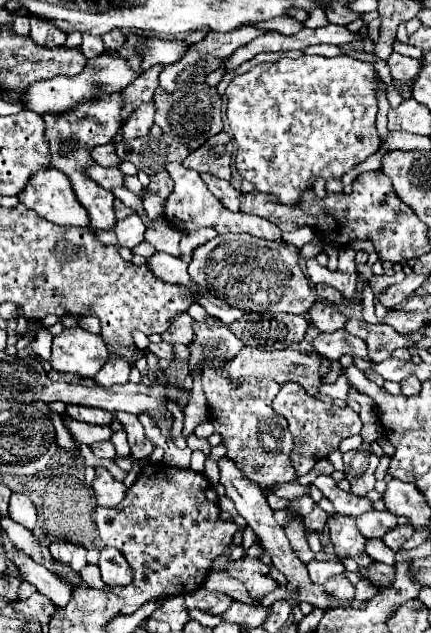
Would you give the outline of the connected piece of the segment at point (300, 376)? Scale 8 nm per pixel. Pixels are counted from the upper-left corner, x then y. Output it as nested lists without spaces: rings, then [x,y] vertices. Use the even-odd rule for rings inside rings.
[[[301,341],[301,343],[289,345],[283,351],[257,351],[257,349],[251,349],[251,347],[243,347],[241,353],[235,359],[227,361],[227,365],[221,365],[217,371],[225,371],[231,381],[239,381],[243,377],[265,377],[265,379],[273,379],[277,383],[297,381],[297,383],[303,385],[303,389],[307,393],[317,395],[319,385],[321,385],[319,383],[321,381],[319,363],[321,363],[321,357],[319,357],[319,353],[315,353],[313,345],[307,343],[307,341]]]

